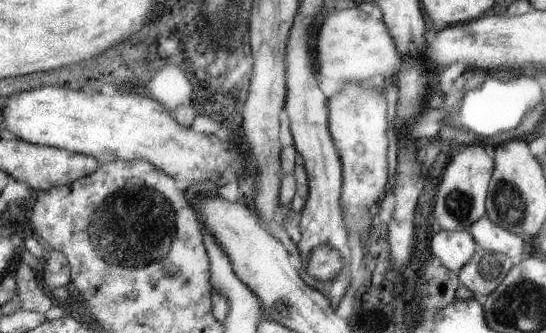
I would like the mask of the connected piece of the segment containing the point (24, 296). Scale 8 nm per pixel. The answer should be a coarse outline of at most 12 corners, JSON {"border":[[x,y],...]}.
{"border":[[21,262],[18,303],[48,313],[57,303],[40,287],[34,268]]}

